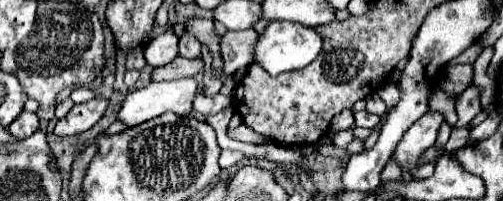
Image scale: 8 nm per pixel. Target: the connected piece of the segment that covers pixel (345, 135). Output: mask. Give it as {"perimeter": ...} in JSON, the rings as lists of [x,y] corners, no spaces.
{"perimeter":[[[352,125],[350,129],[344,129],[344,131],[334,133],[334,135],[330,135],[330,137],[332,137],[332,141],[334,141],[334,145],[336,145],[336,147],[346,149],[346,147],[350,145],[350,141],[354,139],[354,125]]]}

